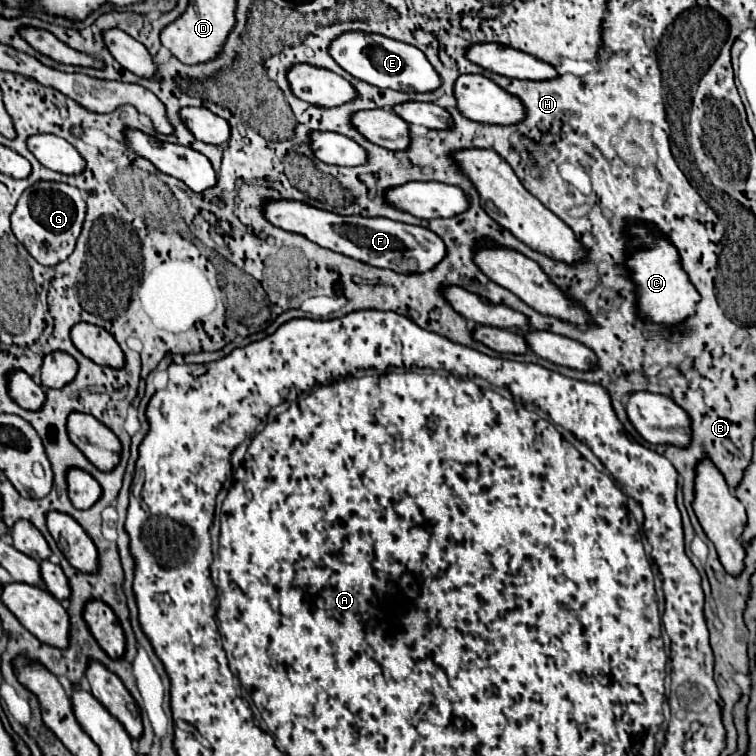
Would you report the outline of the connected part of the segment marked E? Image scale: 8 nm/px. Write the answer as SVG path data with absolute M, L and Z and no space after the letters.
M345 31L339 37L335 37L327 53L337 61L341 69L345 69L355 79L361 79L375 87L389 87L397 91L433 91L441 85L439 75L435 73L433 65L427 61L421 49L389 39L379 33L359 33L359 31Z

